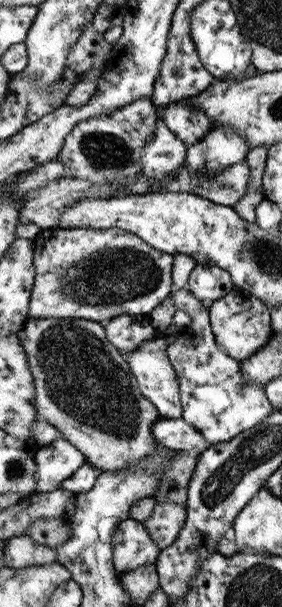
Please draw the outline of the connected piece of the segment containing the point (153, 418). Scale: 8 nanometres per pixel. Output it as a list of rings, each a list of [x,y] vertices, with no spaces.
[[[42,317],[41,319],[29,319],[24,323],[24,326],[21,328],[21,331],[18,333],[20,344],[23,346],[23,351],[27,354],[27,361],[28,366],[30,367],[31,375],[33,376],[33,383],[35,388],[35,395],[34,395],[34,406],[35,411],[38,413],[39,418],[43,418],[44,420],[47,420],[49,424],[53,425],[53,427],[57,428],[57,430],[61,431],[61,436],[63,440],[66,440],[67,442],[71,443],[71,445],[75,446],[75,448],[79,449],[79,452],[83,453],[83,456],[87,459],[87,463],[90,464],[93,468],[97,469],[99,473],[117,473],[118,471],[123,471],[123,469],[131,469],[131,467],[135,467],[135,465],[141,465],[143,461],[147,461],[147,457],[151,455],[151,453],[159,453],[161,451],[161,459],[167,459],[169,463],[171,463],[171,466],[169,466],[169,470],[159,478],[160,486],[157,487],[157,492],[153,494],[153,500],[156,503],[177,503],[177,505],[181,505],[183,508],[187,509],[187,484],[190,484],[191,477],[193,477],[193,473],[195,473],[195,467],[197,467],[197,461],[199,461],[199,457],[195,455],[189,455],[186,453],[183,453],[183,456],[179,456],[179,453],[173,454],[171,456],[171,460],[169,458],[165,458],[165,453],[169,453],[169,449],[157,444],[155,442],[155,438],[153,438],[153,434],[151,434],[151,429],[153,429],[153,425],[155,422],[160,419],[159,412],[157,411],[157,408],[141,393],[141,390],[139,389],[136,377],[134,376],[134,373],[131,371],[131,368],[129,367],[129,364],[127,362],[126,357],[123,356],[123,354],[106,338],[106,331],[104,330],[104,324],[100,324],[97,321],[89,321],[87,319],[61,319],[60,317]]]

